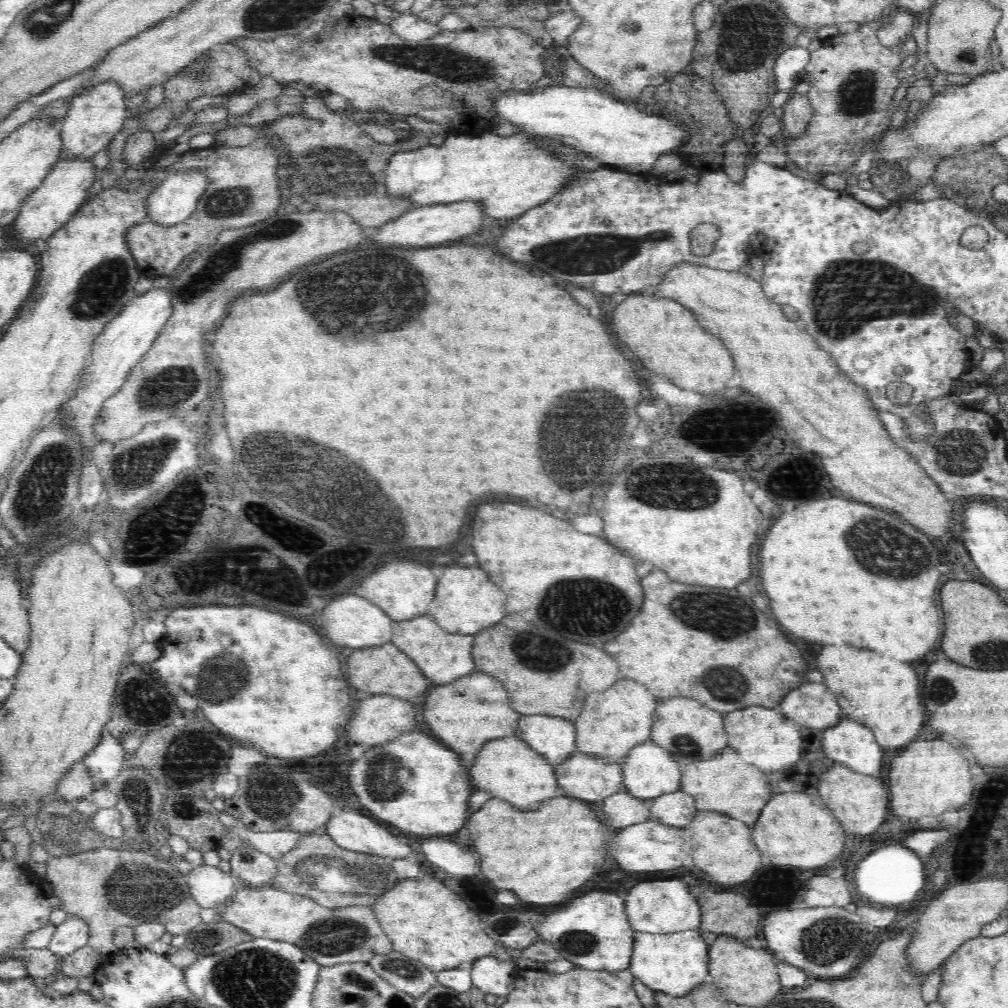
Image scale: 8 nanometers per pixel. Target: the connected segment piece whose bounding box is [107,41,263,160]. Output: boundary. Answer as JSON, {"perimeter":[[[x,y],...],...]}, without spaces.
{"perimeter":[[[229,42],[216,44],[206,53],[198,58],[192,65],[182,68],[182,71],[172,75],[166,83],[163,84],[165,94],[164,102],[158,106],[153,112],[148,111],[141,117],[128,118],[122,123],[122,128],[114,135],[114,138],[109,142],[108,154],[111,160],[118,160],[129,136],[136,132],[144,132],[147,130],[152,134],[162,132],[164,128],[171,122],[172,119],[178,117],[186,111],[186,104],[190,100],[194,100],[198,96],[230,96],[233,94],[250,93],[252,87],[260,83],[263,76],[256,72],[248,65],[248,55]]]}

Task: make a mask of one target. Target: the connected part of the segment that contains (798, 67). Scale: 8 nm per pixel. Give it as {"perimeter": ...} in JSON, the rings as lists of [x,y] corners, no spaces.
{"perimeter":[[[788,48],[776,59],[774,65],[777,91],[786,91],[794,87],[794,76],[802,74],[811,54],[804,48]]]}

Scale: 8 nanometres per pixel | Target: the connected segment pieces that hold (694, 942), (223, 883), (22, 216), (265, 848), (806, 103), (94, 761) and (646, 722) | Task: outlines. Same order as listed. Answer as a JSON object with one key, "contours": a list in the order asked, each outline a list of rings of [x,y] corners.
{"contours":[[[[698,929],[668,934],[635,931],[630,972],[655,991],[674,997],[688,995],[693,988],[702,986],[704,978],[709,974],[709,946],[700,934]]],[[[206,864],[194,867],[185,880],[191,896],[201,908],[225,906],[238,891],[232,874]]],[[[77,158],[60,159],[49,172],[42,184],[31,192],[21,210],[11,216],[12,236],[14,244],[28,246],[38,240],[48,241],[48,238],[62,229],[62,226],[72,218],[74,212],[88,200],[90,188],[94,180],[95,166],[91,160]]],[[[219,812],[218,819],[227,830],[238,834],[243,844],[247,844],[250,848],[259,850],[275,859],[279,859],[286,852],[290,852],[303,837],[298,832],[288,829],[252,832],[240,820],[228,815],[227,812]]],[[[794,94],[783,105],[782,135],[784,139],[801,135],[809,125],[813,108],[808,95]]],[[[107,729],[102,730],[100,742],[86,754],[82,762],[88,767],[89,773],[103,782],[120,774],[124,764],[125,750],[118,739],[112,737]]],[[[618,680],[610,690],[590,694],[586,698],[584,710],[573,721],[577,750],[622,765],[634,746],[651,740],[650,732],[658,700],[648,692],[646,686],[640,686],[632,680]]]]}

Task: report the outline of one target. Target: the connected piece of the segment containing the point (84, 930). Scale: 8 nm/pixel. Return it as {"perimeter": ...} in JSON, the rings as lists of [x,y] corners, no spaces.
{"perimeter":[[[68,916],[63,923],[57,926],[47,948],[59,960],[66,959],[87,945],[89,934],[87,924],[82,919]]]}

